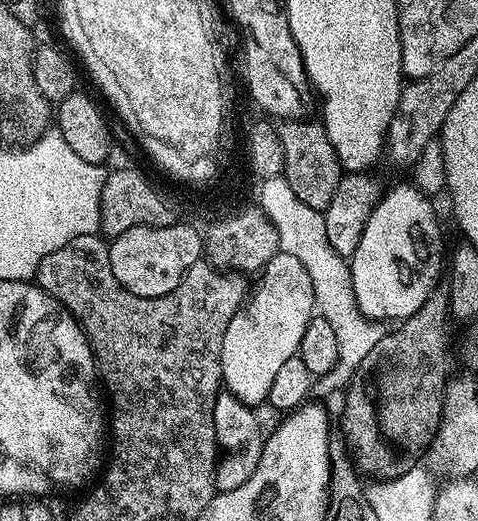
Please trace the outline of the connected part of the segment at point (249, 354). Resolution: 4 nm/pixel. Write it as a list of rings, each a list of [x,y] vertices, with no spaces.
[[[277,251],[259,272],[258,278],[256,292],[245,298],[226,329],[226,337],[222,337],[223,386],[251,408],[267,400],[270,384],[282,361],[298,354],[316,305],[310,273],[306,273],[302,261],[290,257],[290,253]]]

